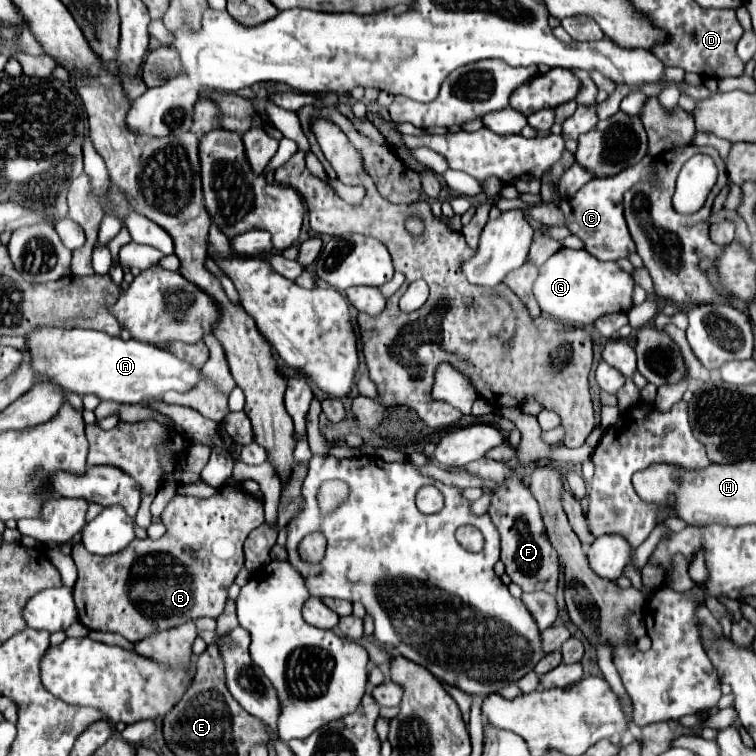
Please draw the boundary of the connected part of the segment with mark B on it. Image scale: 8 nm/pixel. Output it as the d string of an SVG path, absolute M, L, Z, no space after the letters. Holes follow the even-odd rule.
M221 485L207 499L175 495L165 507L161 519L167 529L163 537L135 537L133 543L129 543L129 547L125 547L125 551L117 555L101 557L85 551L81 543L73 545L71 557L79 571L73 595L79 611L79 621L87 629L111 631L123 635L127 641L141 641L143 637L155 631L165 631L169 627L183 625L189 619L221 615L227 601L227 589L233 585L237 573L243 569L245 563L243 541L253 529L263 525L263 501L241 487ZM185 545L191 545L195 549L195 557L183 553Z

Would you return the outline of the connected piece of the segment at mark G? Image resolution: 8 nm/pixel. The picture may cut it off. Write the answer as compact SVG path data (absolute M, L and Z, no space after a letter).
M559 249L555 251L539 271L533 285L535 297L545 315L573 325L593 325L607 313L629 313L633 309L633 279L615 261L593 259L585 249Z

